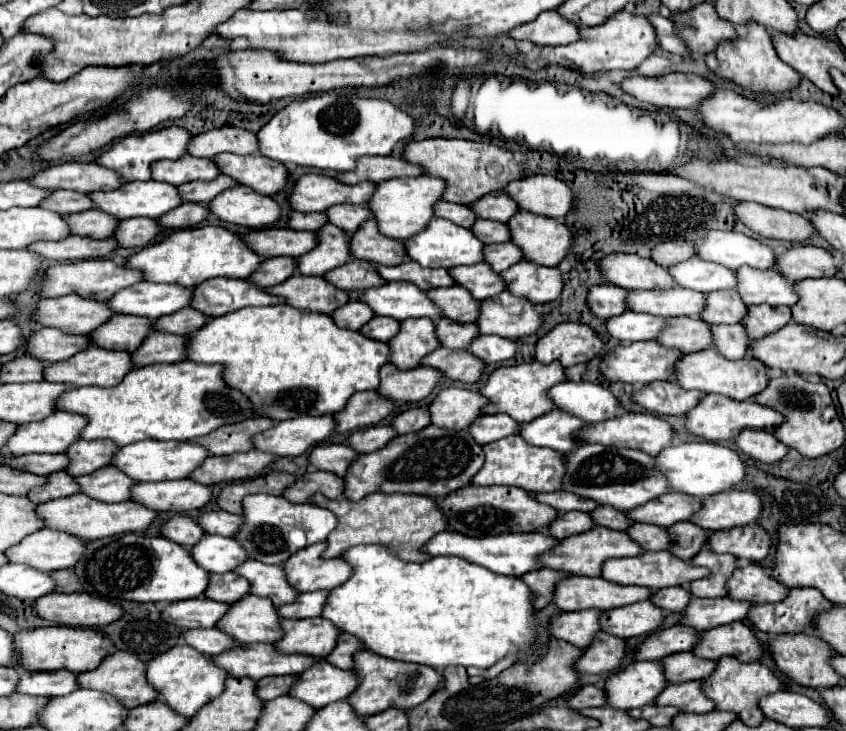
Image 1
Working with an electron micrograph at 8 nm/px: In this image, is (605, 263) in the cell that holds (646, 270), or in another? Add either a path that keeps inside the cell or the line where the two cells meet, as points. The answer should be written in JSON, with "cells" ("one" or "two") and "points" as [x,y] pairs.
{"cells":"one","points":[[626,263]]}

